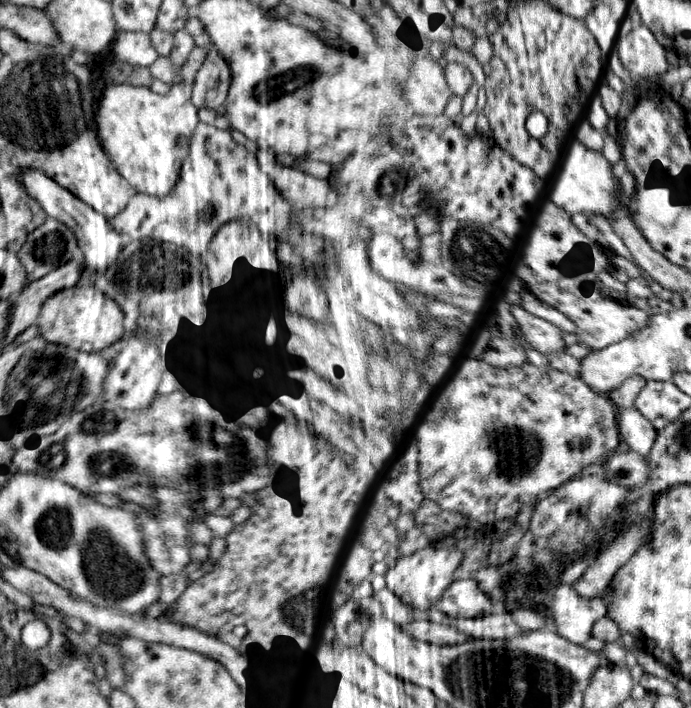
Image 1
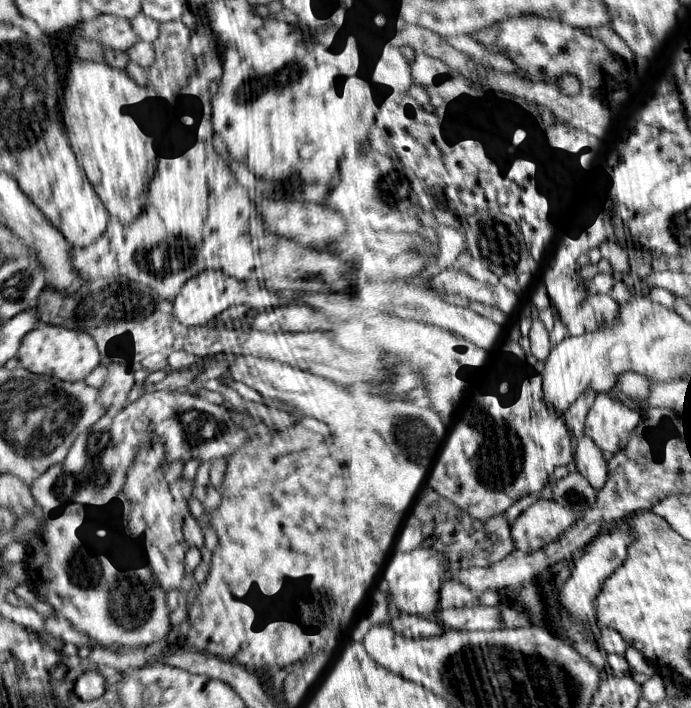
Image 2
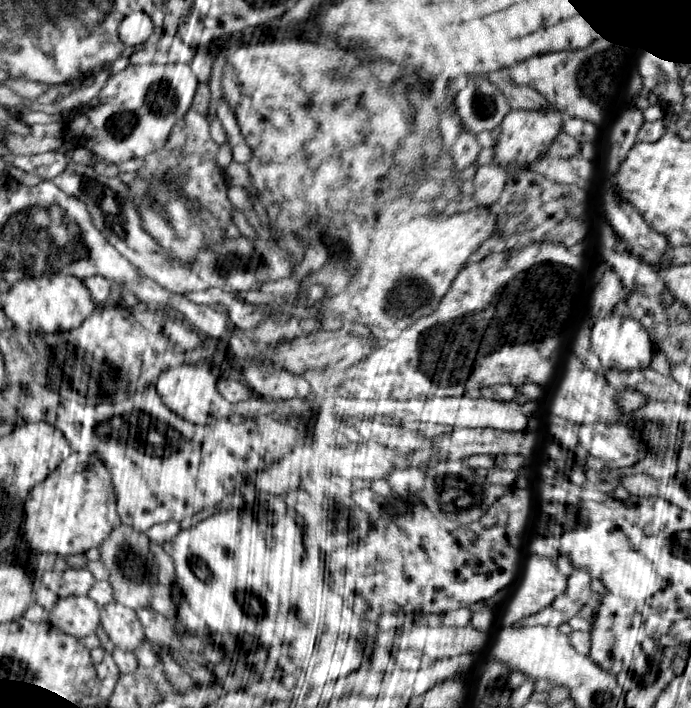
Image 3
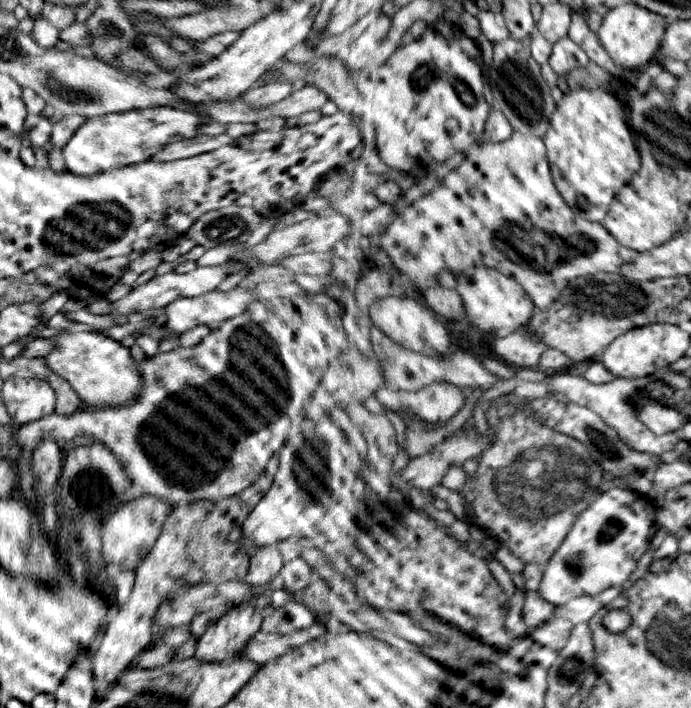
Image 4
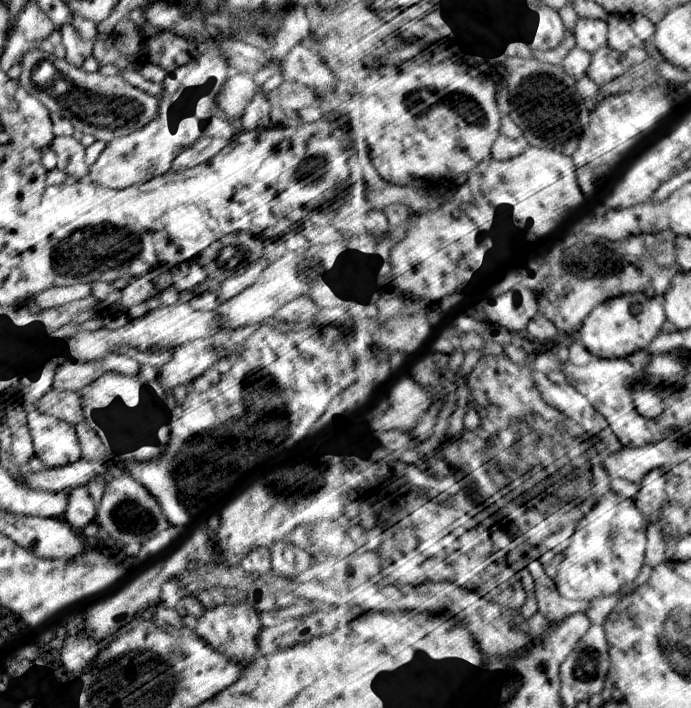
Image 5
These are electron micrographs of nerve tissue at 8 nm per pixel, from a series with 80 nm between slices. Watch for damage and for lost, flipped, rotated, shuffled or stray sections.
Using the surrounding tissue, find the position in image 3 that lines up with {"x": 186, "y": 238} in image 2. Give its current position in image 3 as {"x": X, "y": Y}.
{"x": 167, "y": 455}

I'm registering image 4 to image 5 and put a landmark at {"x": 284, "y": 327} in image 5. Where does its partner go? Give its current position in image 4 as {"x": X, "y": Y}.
{"x": 274, "y": 287}

